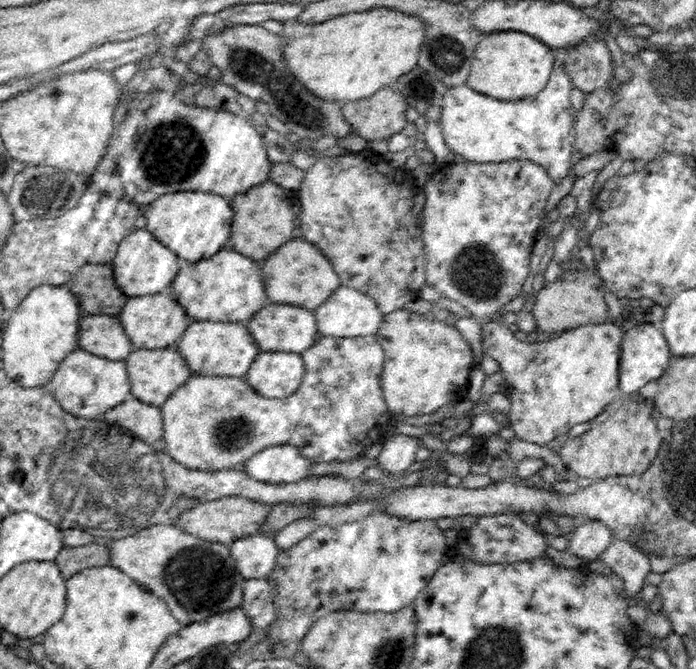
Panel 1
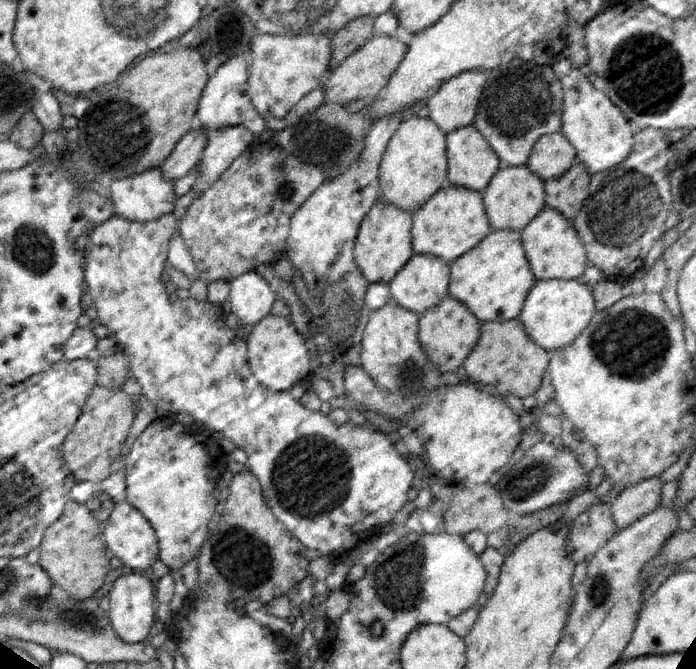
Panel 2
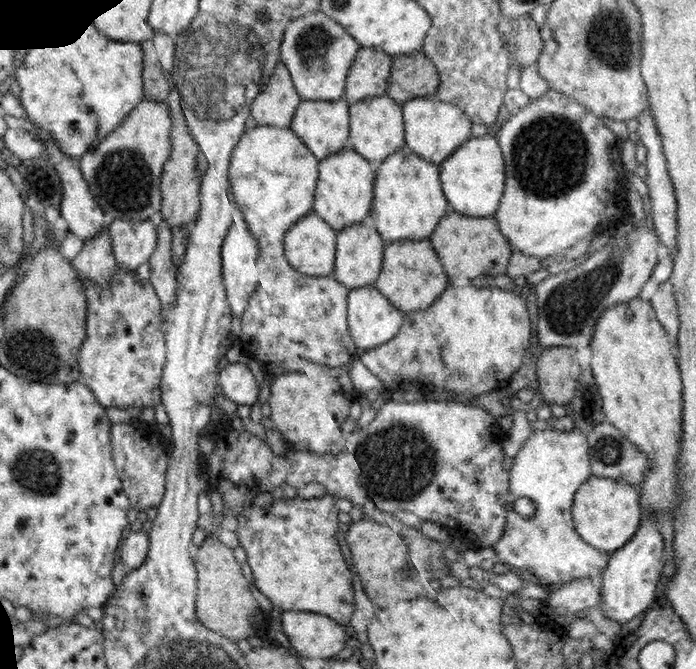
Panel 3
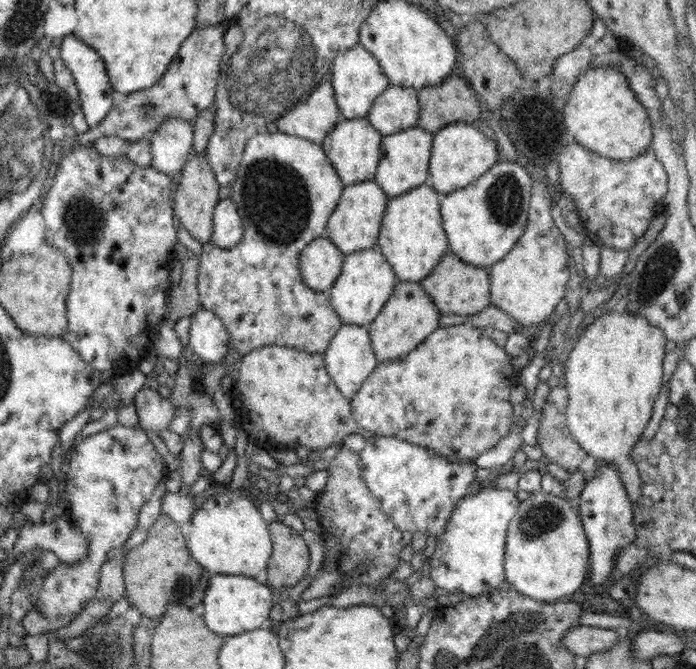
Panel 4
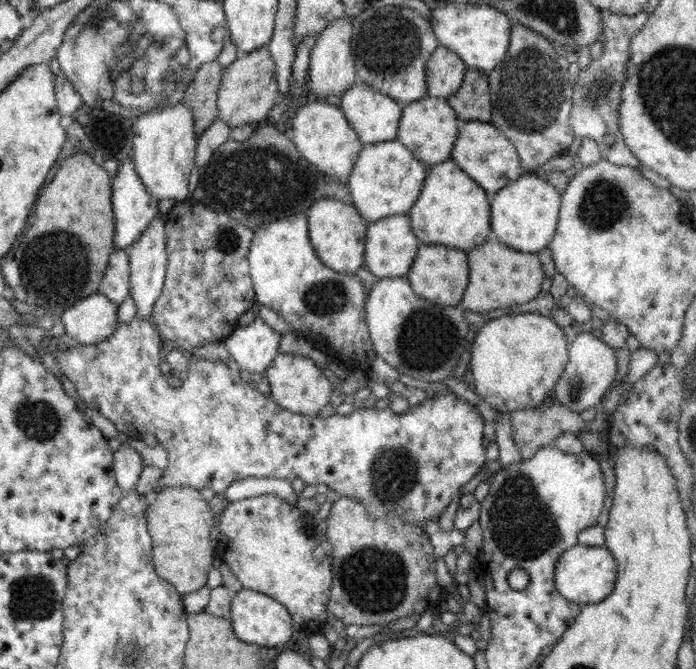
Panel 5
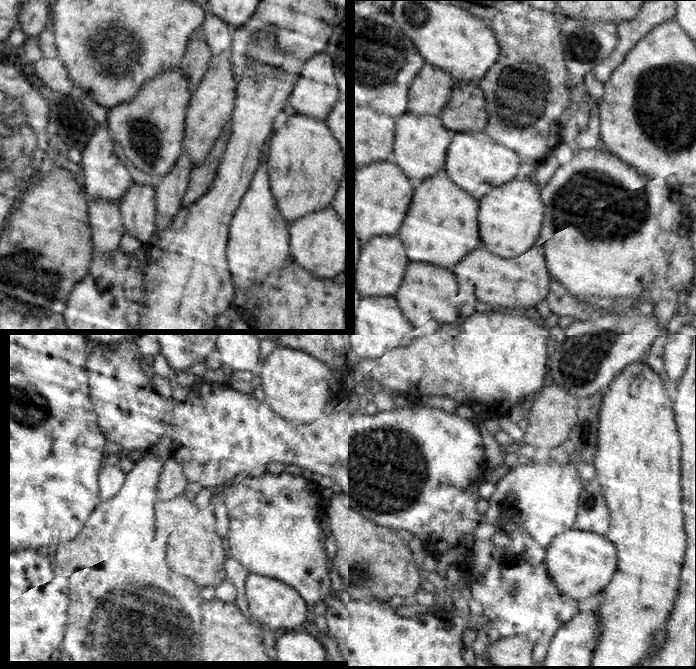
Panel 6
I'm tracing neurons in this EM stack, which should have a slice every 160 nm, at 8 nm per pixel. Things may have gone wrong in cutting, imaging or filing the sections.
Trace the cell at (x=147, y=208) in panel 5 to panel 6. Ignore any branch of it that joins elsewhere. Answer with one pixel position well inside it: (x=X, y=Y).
(x=105, y=178)

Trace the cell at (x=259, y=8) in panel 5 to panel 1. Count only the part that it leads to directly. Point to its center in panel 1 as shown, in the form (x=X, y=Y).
(x=23, y=536)

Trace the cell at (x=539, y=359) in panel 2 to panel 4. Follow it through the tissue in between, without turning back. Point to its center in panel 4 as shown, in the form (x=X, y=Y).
(x=455, y=287)

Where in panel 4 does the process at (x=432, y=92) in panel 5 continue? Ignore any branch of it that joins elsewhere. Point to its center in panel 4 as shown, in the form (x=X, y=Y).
(x=396, y=110)

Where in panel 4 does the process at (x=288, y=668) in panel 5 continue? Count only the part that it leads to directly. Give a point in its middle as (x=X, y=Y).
(x=254, y=660)

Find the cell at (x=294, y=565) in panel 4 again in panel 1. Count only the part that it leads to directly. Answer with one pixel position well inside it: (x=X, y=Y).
(x=577, y=298)

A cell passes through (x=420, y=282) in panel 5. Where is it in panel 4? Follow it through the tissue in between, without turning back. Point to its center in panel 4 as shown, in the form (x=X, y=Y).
(x=410, y=315)

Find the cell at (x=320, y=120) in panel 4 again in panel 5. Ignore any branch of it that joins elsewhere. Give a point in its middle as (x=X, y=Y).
(x=332, y=69)

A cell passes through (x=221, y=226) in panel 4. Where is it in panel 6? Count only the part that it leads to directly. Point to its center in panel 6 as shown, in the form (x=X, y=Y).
(x=259, y=246)

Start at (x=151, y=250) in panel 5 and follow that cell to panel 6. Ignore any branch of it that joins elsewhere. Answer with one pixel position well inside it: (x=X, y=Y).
(x=138, y=210)

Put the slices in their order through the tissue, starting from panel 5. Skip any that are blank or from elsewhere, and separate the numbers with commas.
5, 2, 6, 3, 1, 4

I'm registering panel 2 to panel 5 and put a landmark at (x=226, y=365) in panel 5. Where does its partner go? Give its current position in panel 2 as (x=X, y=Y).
(x=227, y=301)

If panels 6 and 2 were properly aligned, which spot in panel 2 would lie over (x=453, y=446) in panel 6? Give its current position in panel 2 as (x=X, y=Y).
(x=376, y=487)

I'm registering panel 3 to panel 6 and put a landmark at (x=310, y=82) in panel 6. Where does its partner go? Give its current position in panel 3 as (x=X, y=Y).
(x=268, y=85)

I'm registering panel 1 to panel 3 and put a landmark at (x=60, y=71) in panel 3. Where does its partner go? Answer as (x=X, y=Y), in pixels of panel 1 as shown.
(x=101, y=648)

